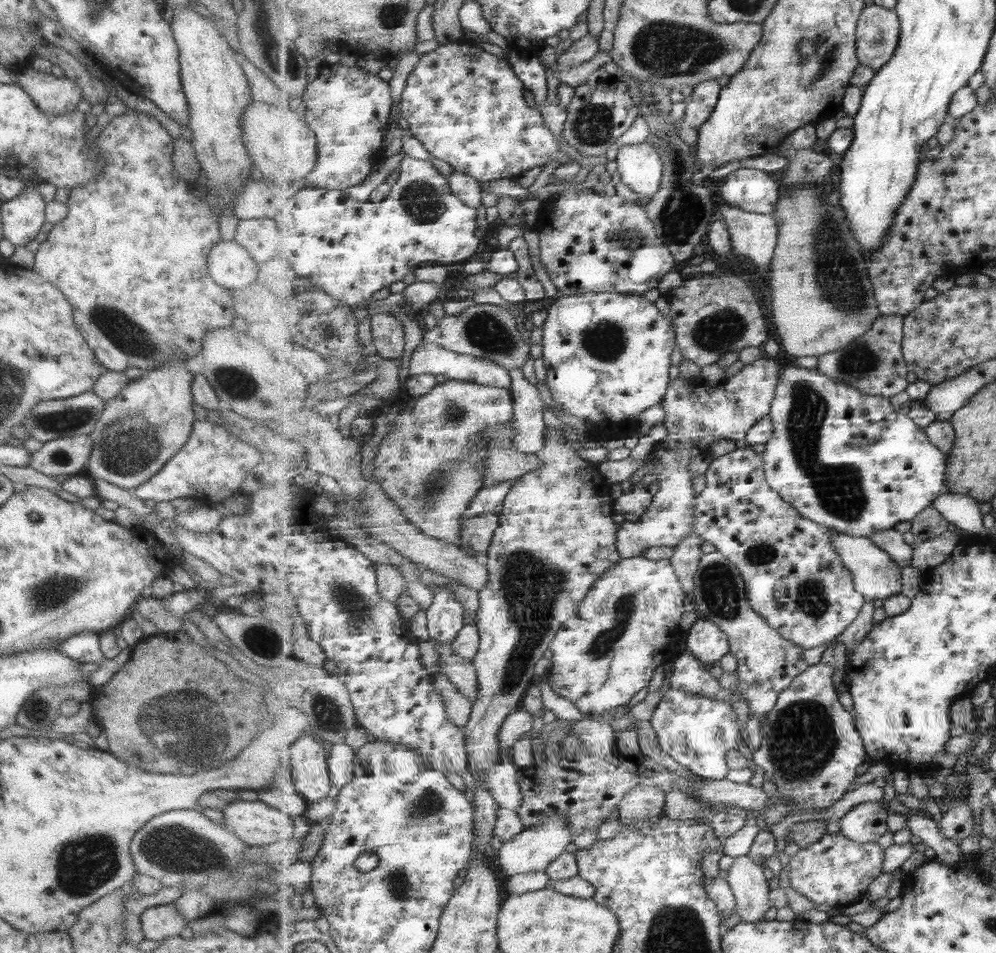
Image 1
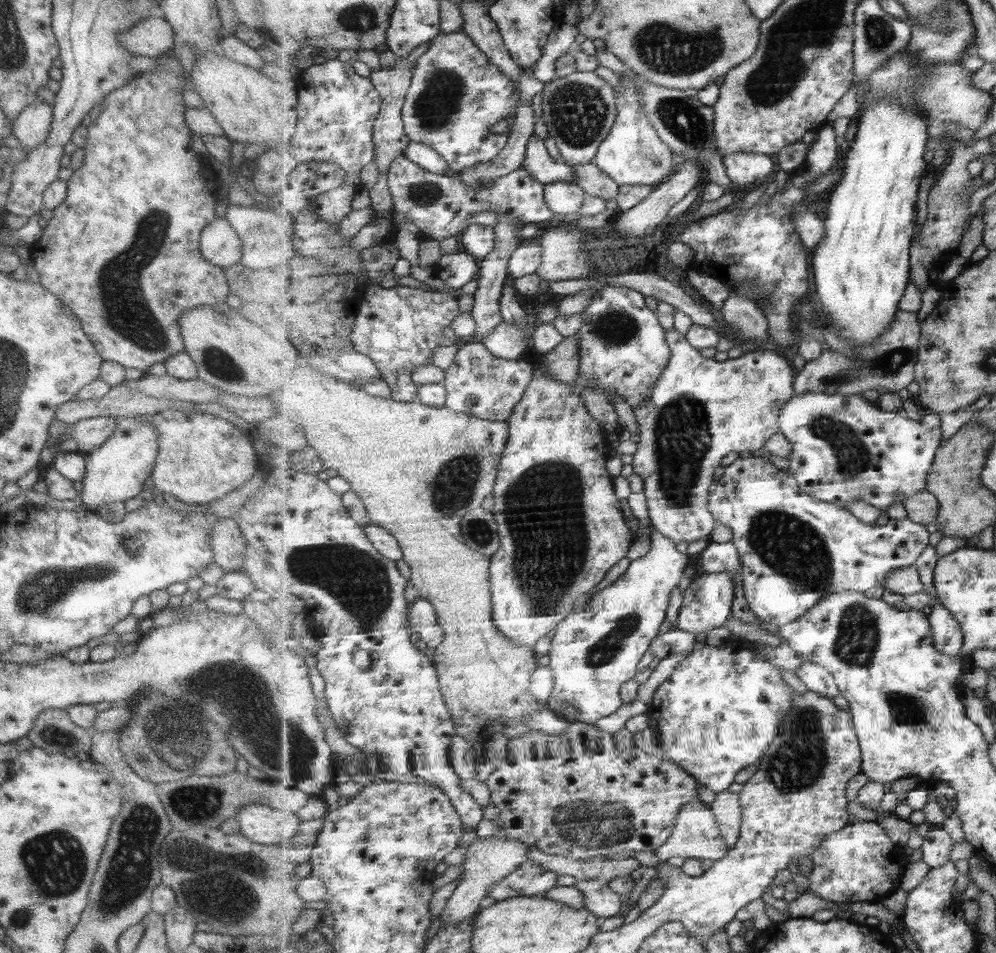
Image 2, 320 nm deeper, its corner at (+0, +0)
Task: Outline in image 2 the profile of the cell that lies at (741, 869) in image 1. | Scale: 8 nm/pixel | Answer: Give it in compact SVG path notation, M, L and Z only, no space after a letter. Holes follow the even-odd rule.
M695 797L683 805L669 840L661 848L657 849L655 854L660 862L664 862L667 858L673 858L673 856L717 862L726 857L729 851L730 848L723 838L713 806L705 804L698 797Z

